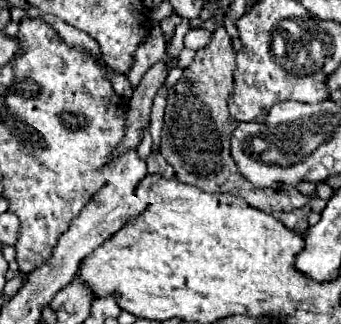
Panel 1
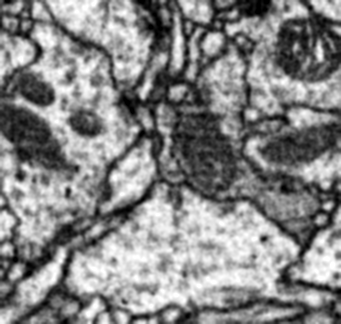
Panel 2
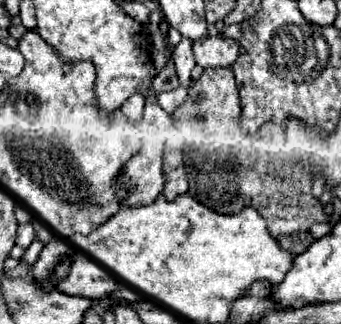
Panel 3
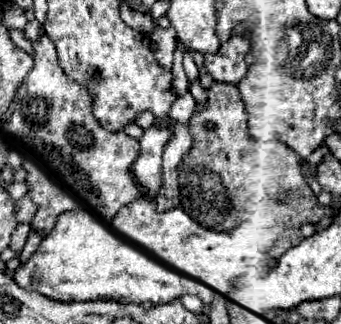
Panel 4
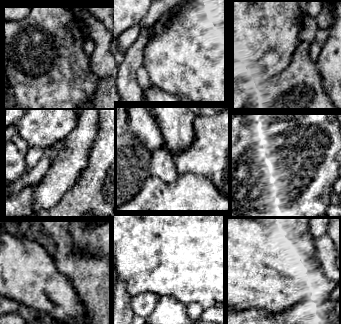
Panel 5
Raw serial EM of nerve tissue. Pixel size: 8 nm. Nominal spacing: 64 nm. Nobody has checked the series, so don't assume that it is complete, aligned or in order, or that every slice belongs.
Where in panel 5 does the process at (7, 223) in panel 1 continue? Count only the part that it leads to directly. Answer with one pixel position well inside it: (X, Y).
(319, 223)

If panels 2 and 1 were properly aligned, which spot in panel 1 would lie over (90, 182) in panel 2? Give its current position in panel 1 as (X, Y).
(98, 186)

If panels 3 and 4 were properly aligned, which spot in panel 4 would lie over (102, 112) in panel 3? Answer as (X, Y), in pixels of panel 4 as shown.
(109, 116)

